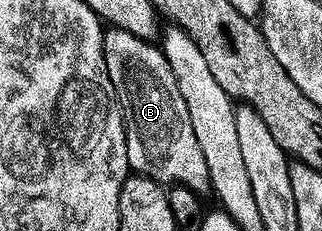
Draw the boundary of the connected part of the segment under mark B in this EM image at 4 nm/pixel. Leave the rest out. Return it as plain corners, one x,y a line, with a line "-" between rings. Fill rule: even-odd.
109,28
105,30
103,52
107,76
111,76
125,125
130,171
152,182
186,186
198,192
208,191
207,160
203,160
199,140
195,140
195,128
191,128
187,104
179,93
175,72
171,72
171,64
167,64
160,45
133,36
126,30

